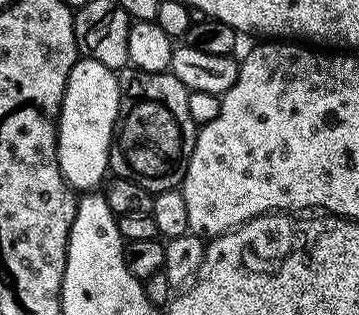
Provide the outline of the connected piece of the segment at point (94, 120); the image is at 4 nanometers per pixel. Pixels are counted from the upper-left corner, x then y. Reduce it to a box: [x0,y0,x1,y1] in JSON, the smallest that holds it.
[58,58,122,192]

